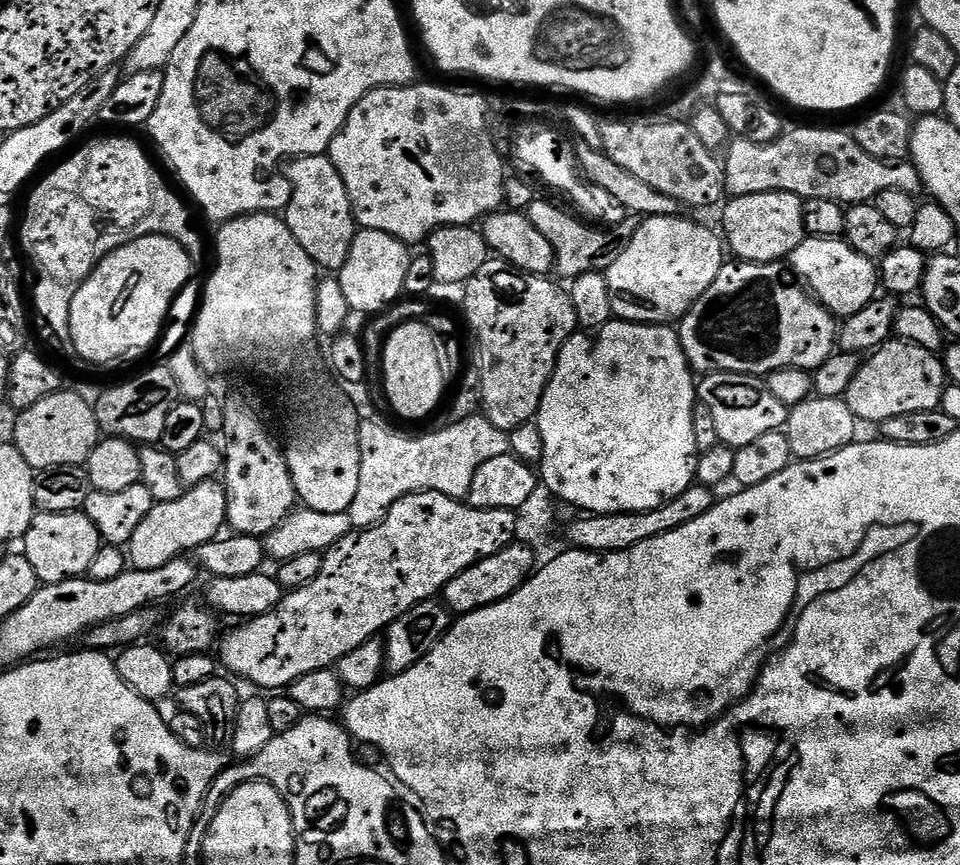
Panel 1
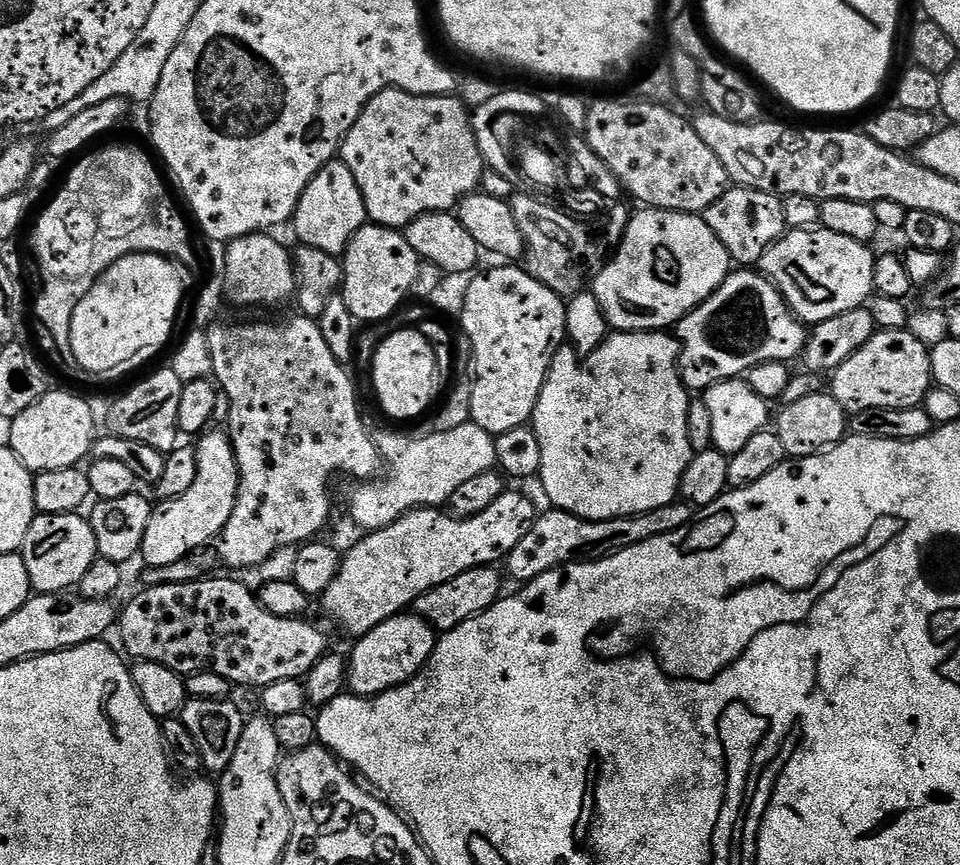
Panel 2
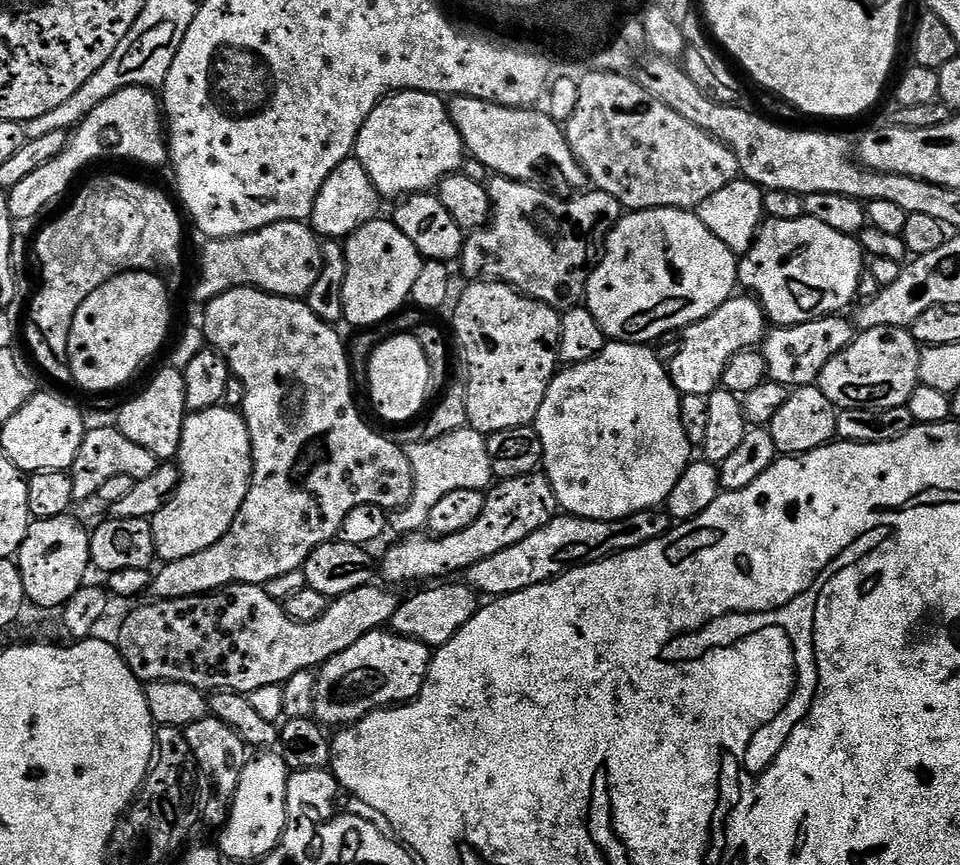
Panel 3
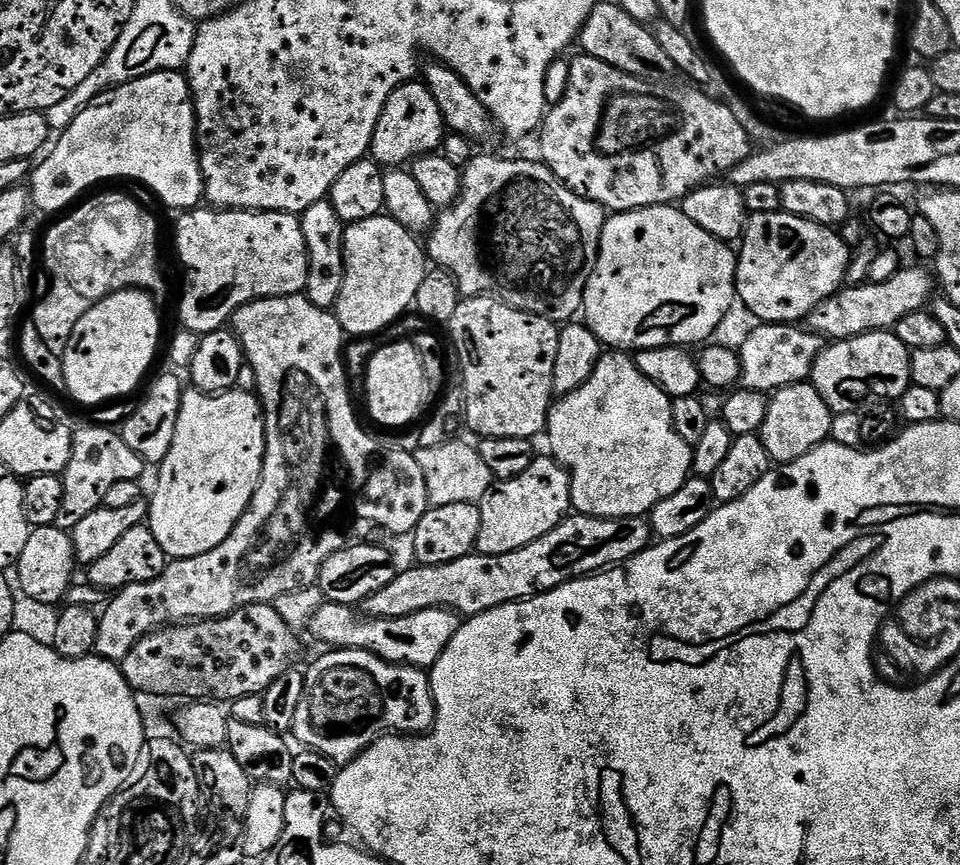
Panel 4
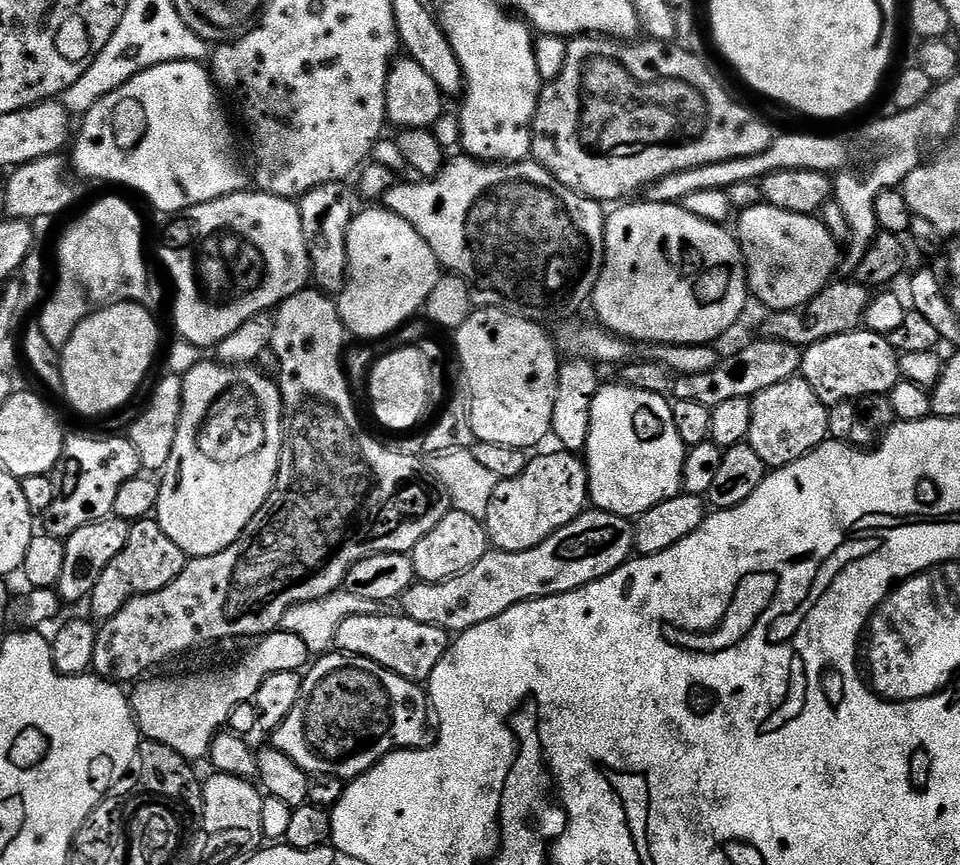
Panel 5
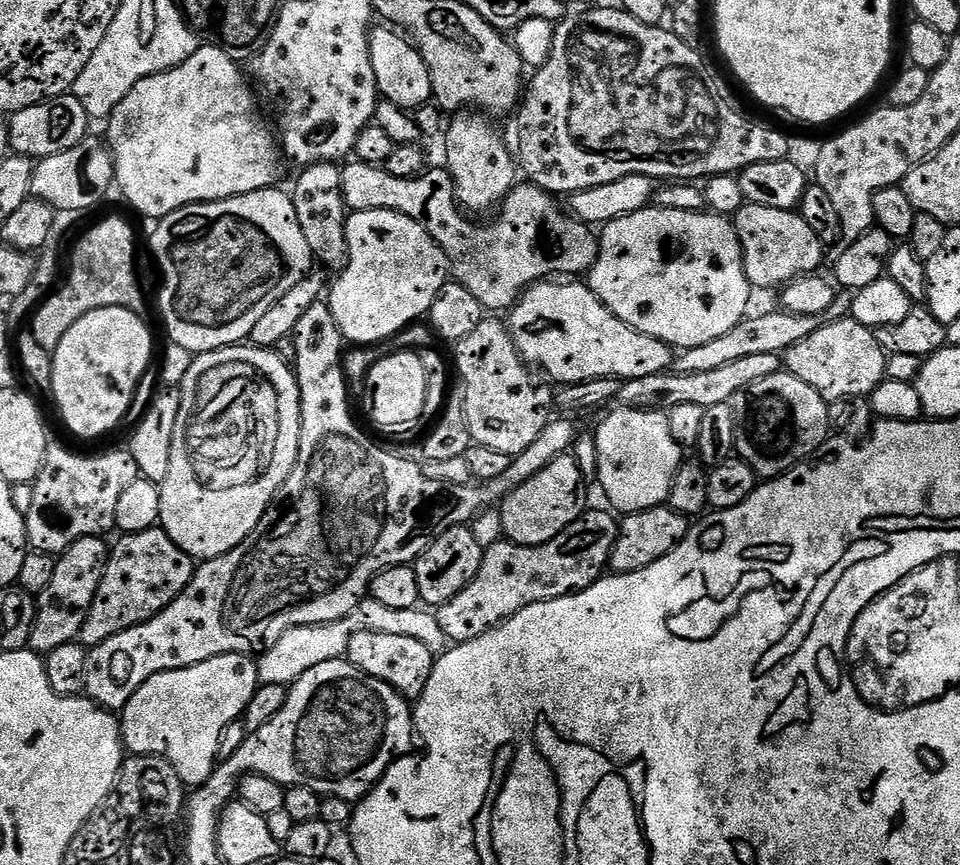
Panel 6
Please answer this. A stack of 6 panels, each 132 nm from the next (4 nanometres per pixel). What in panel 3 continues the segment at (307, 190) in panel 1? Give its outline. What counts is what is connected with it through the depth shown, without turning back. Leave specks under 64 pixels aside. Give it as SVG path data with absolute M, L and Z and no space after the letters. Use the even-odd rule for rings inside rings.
M349 158L336 167L326 182L322 182L322 190L318 190L318 198L314 202L310 227L321 238L343 241L377 219L381 215L380 204L382 197L366 172L363 159Z

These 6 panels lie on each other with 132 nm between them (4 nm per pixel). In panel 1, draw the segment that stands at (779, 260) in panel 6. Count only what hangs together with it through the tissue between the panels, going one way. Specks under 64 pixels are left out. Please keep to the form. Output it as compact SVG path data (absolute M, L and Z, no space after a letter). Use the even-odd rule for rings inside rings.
M808 236L794 250L790 265L805 284L807 291L819 300L833 316L847 318L858 314L869 302L878 296L878 268L869 256L858 254L843 238L827 240Z

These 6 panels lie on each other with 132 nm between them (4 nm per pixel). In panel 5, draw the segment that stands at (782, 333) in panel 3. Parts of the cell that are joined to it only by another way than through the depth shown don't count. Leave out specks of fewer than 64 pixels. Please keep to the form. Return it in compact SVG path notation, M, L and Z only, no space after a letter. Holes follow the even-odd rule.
M759 339L746 345L741 352L734 353L729 360L728 357L721 359L714 370L706 370L704 374L676 376L670 384L671 395L682 402L702 402L702 406L712 409L730 398L751 398L770 386L778 386L778 382L793 379L800 370L801 349L790 342Z

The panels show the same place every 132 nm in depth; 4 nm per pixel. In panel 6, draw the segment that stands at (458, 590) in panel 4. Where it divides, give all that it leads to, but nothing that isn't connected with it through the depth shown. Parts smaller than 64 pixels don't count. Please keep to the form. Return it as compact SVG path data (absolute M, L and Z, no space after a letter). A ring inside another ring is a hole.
M585 511L558 538L542 546L499 542L486 548L482 566L478 566L478 574L474 574L466 590L435 609L445 641L465 644L503 624L526 606L581 592L599 580L609 567L614 542L620 533L617 517L608 512Z

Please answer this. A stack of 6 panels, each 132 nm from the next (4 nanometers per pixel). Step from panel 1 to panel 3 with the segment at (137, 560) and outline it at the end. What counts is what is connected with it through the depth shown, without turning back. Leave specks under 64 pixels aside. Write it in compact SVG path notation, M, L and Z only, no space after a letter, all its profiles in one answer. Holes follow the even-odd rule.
M229 406L194 412L184 417L178 453L180 484L166 506L151 517L156 555L161 561L186 558L214 546L234 522L252 477L252 447L246 422Z

